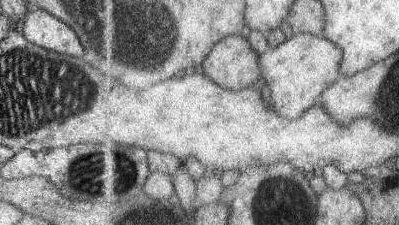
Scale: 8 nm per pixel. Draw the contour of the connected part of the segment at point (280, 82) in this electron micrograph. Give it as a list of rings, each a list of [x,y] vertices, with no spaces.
[[[313,33],[296,34],[271,53],[262,55],[264,82],[271,87],[277,111],[293,120],[303,117],[312,107],[321,103],[323,95],[343,77],[343,61],[343,47],[329,37]]]

